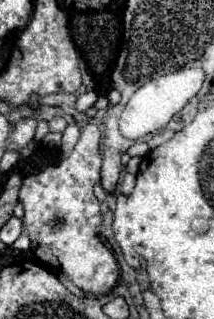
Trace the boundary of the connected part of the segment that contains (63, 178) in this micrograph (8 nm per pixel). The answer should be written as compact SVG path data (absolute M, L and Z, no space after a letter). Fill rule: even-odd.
M95 124L81 130L81 138L73 154L43 172L23 178L19 200L25 206L23 232L31 240L35 256L65 274L77 288L87 294L109 294L119 282L119 266L113 252L99 238L101 210L93 194L101 172L101 132Z

